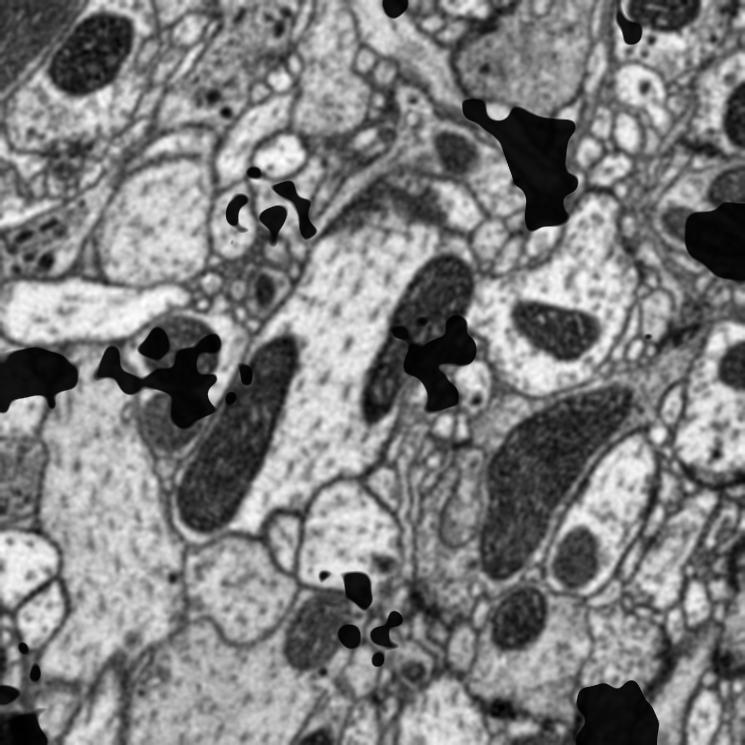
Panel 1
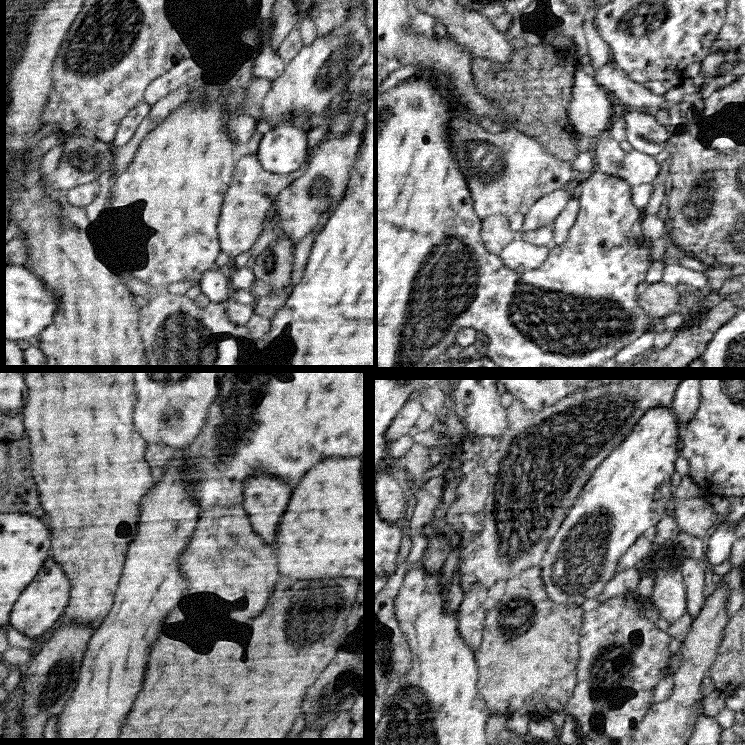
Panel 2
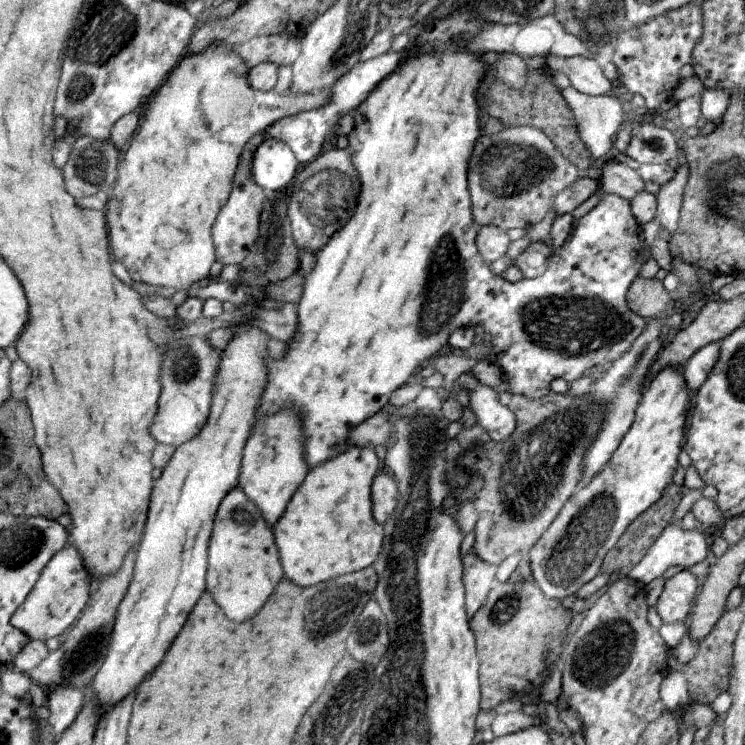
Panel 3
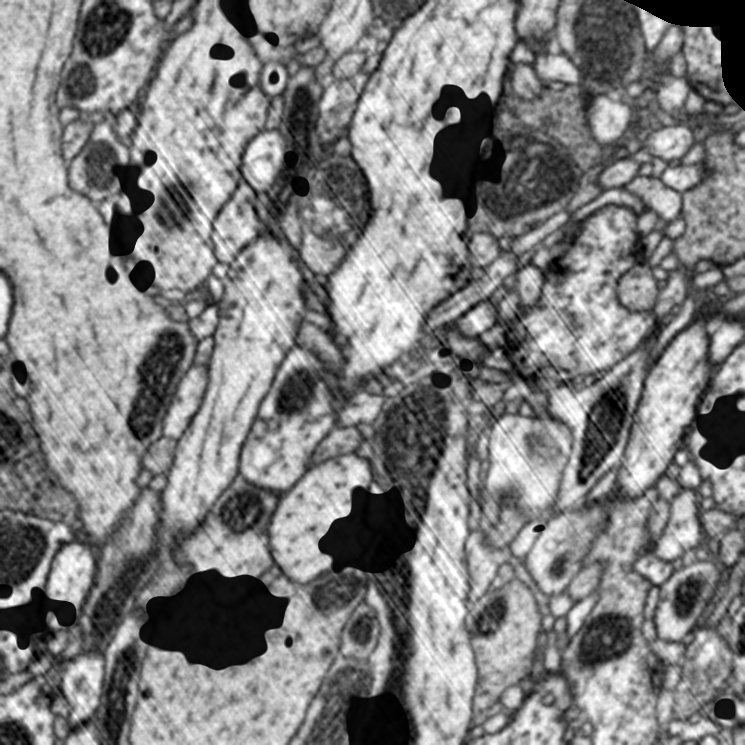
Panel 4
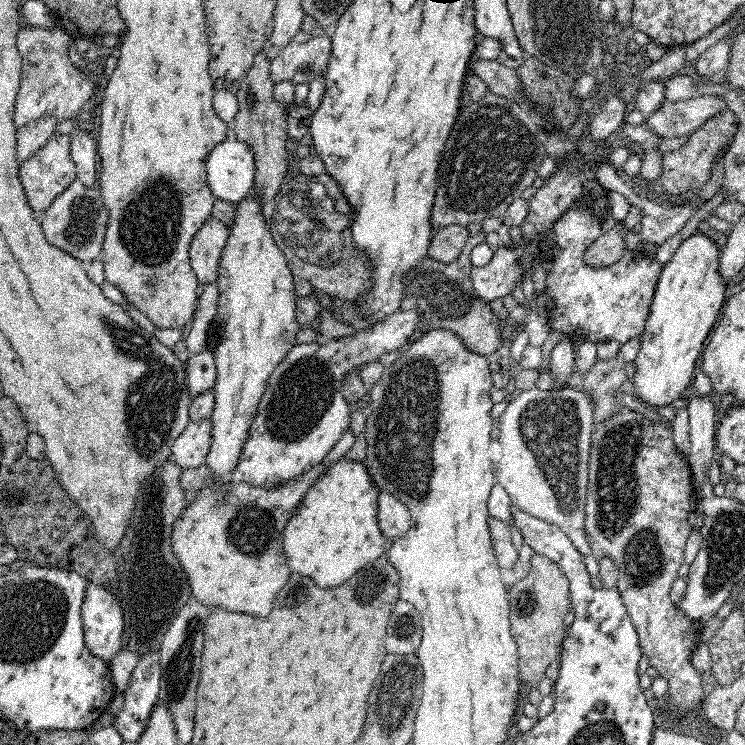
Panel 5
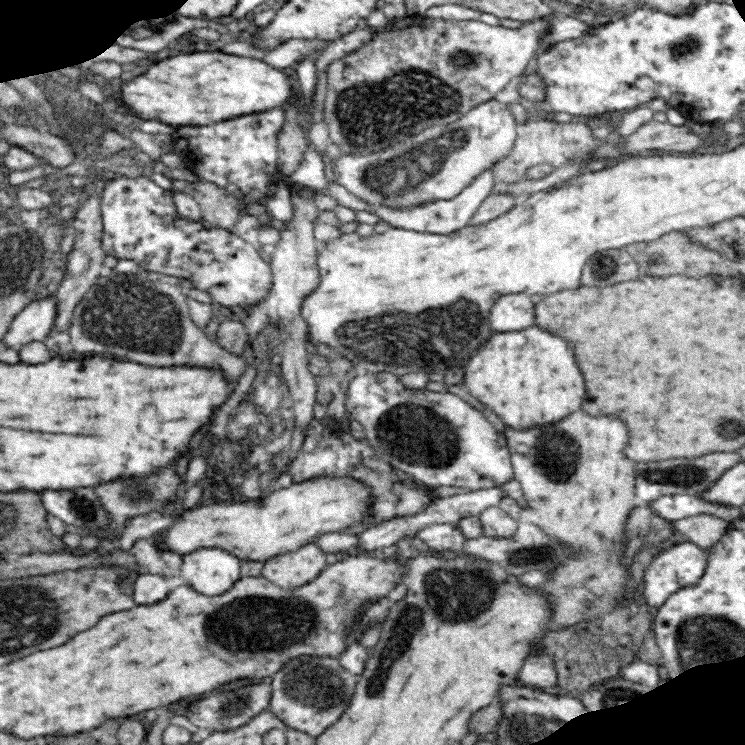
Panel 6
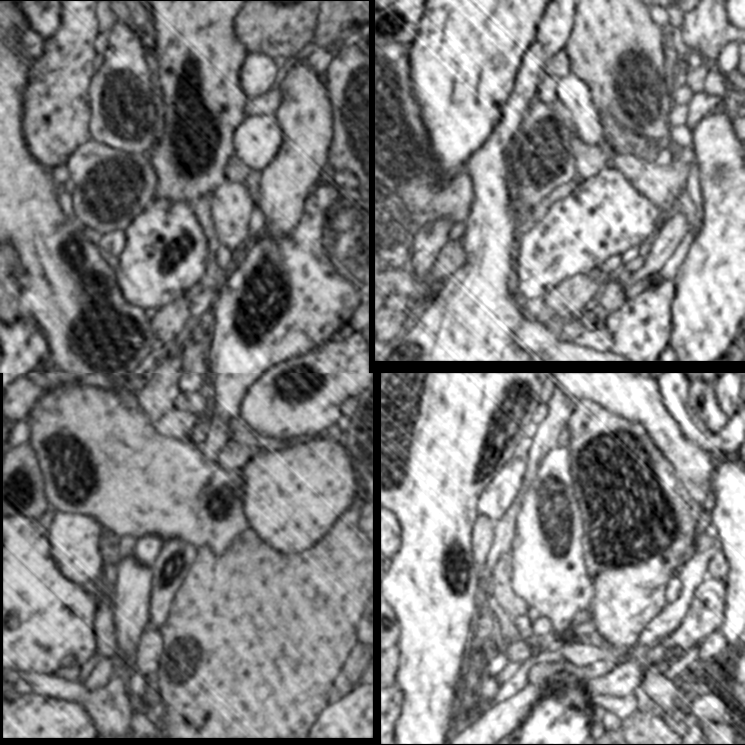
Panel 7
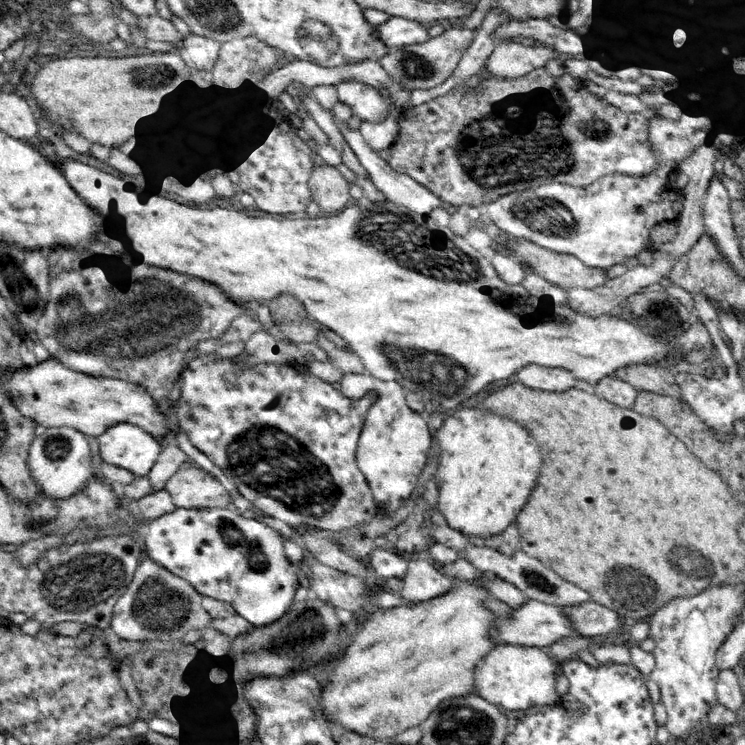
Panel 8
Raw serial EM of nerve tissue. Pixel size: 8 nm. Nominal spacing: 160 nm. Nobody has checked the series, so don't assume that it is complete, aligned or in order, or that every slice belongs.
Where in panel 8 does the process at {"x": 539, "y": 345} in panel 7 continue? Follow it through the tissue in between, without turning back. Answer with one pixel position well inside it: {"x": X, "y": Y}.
{"x": 509, "y": 59}

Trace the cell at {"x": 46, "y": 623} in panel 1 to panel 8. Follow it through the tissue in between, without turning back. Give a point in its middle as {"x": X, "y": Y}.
{"x": 515, "y": 676}

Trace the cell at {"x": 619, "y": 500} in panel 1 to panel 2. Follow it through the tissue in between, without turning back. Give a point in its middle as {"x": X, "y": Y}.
{"x": 627, "y": 494}

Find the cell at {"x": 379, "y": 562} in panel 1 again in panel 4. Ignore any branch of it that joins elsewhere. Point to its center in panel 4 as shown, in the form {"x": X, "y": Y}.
{"x": 318, "y": 525}

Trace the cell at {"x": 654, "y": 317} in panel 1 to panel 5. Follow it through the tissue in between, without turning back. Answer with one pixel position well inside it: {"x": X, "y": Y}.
{"x": 609, "y": 248}

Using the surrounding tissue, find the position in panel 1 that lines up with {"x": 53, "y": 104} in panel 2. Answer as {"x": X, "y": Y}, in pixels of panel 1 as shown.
{"x": 47, "y": 112}

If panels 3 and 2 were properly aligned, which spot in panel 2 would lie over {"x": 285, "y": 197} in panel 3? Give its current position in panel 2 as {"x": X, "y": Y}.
{"x": 291, "y": 189}

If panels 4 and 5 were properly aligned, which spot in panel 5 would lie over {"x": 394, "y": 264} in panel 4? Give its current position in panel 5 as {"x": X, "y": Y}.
{"x": 376, "y": 262}

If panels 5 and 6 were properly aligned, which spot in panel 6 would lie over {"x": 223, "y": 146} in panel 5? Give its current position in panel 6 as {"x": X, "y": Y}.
{"x": 195, "y": 577}

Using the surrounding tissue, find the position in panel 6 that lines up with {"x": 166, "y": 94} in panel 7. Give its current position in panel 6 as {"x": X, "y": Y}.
{"x": 206, "y": 674}

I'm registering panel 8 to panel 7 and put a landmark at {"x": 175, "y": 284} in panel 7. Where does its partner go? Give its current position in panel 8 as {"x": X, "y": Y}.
{"x": 265, "y": 556}

